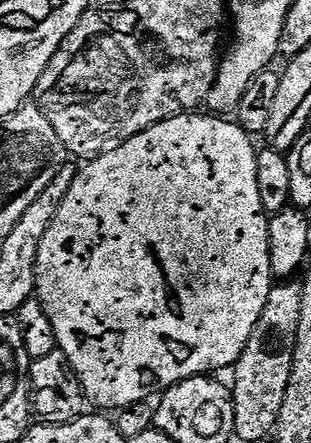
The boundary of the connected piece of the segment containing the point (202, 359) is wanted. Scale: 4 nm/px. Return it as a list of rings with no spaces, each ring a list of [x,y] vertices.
[[[183,113],[180,117],[165,119],[108,153],[90,158],[84,164],[87,166],[76,172],[73,187],[69,187],[69,195],[57,207],[57,216],[49,223],[49,231],[41,239],[41,251],[37,251],[35,297],[45,315],[49,315],[49,323],[53,323],[58,352],[67,356],[71,370],[83,385],[84,398],[90,404],[92,401],[100,405],[95,407],[103,411],[122,411],[130,405],[151,401],[160,390],[171,389],[190,377],[215,375],[218,369],[230,370],[245,351],[269,299],[273,284],[269,267],[269,217],[263,212],[261,195],[257,192],[257,145],[251,142],[254,141],[252,134],[234,120],[219,115],[195,116],[199,115]]]

